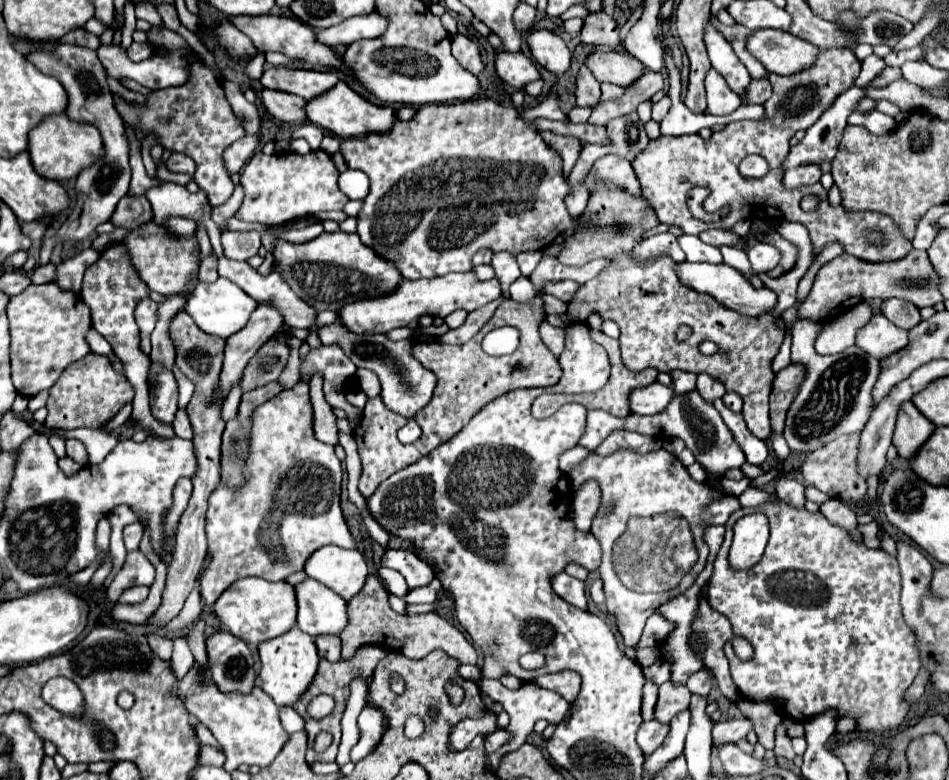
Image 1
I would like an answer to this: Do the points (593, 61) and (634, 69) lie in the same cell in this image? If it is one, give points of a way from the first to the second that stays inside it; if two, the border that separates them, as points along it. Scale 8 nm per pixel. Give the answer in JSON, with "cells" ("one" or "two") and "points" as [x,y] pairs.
{"cells":"one","points":[[614,65]]}

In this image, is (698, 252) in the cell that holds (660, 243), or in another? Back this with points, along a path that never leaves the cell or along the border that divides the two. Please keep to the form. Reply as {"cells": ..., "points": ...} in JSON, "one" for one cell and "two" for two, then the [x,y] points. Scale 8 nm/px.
{"cells":"two","points":[[678,237],[677,240],[679,246],[683,249],[683,252],[685,252],[686,254],[686,261]]}

